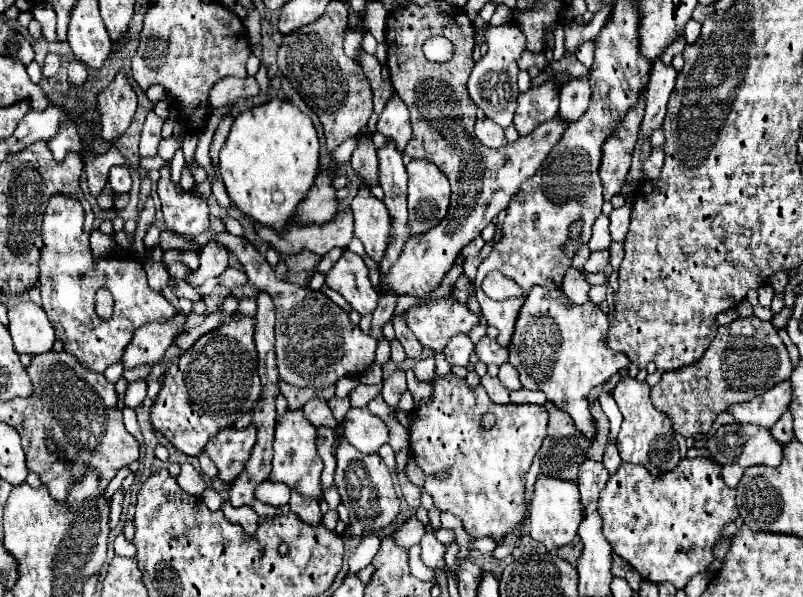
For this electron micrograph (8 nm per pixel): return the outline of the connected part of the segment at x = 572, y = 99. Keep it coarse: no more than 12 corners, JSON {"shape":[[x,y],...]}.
{"shape":[[587,76],[573,78],[559,90],[557,118],[577,122],[591,96]]}

